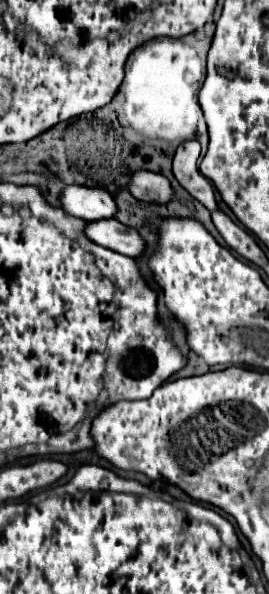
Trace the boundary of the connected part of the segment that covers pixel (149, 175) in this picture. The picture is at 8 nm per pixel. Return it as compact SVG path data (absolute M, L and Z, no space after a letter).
M136 172L130 180L130 194L144 202L156 202L156 204L168 204L174 196L174 190L170 182L162 174L154 172Z

